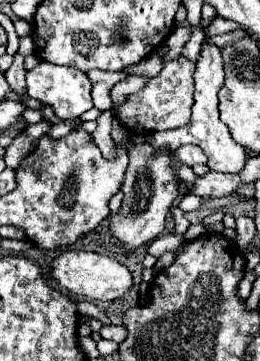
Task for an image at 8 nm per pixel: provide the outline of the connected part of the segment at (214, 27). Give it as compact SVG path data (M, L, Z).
M217 16L210 26L205 29L206 38L212 38L217 35L225 34L237 29L240 29L241 26L234 21L223 19L220 16Z

